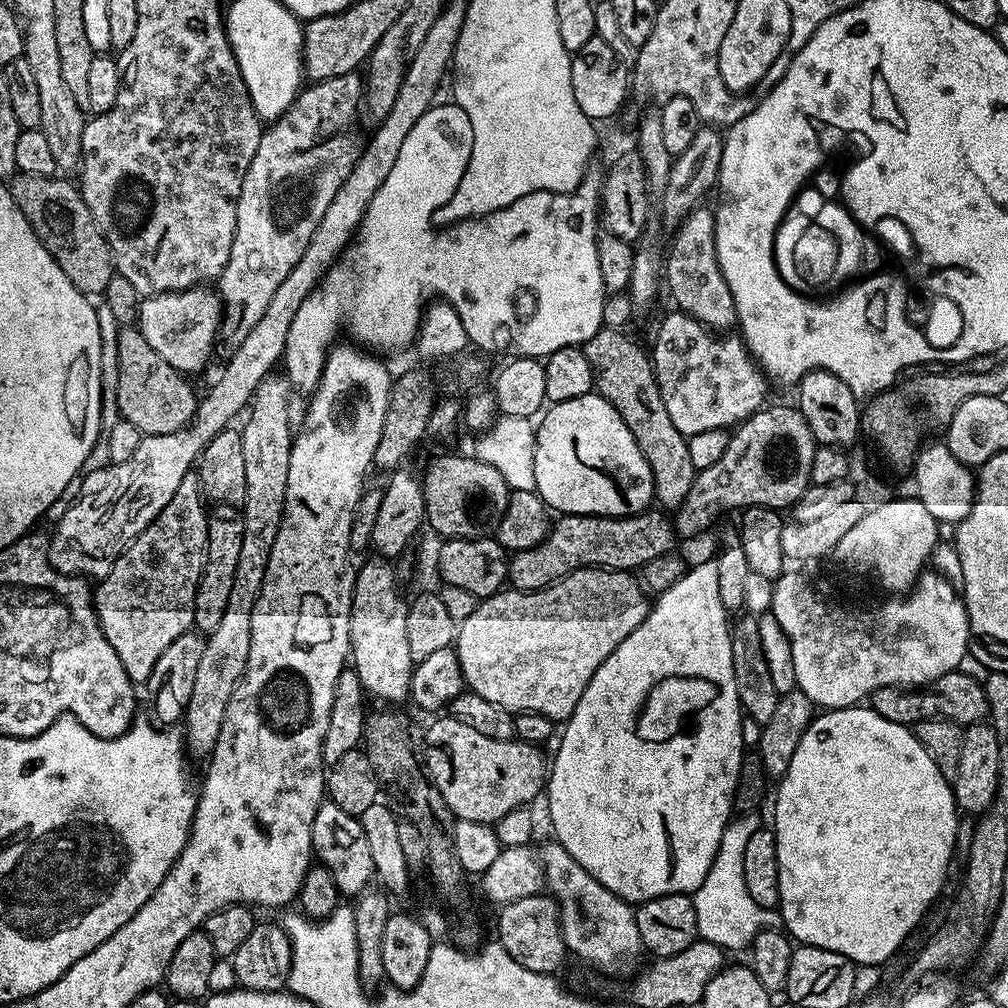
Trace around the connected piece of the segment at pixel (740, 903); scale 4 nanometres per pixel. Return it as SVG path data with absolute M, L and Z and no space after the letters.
M740 814L728 821L718 846L718 854L710 866L710 874L698 886L692 896L696 911L696 935L699 939L716 944L725 950L747 949L759 932L769 927L769 909L758 906L746 890L746 878L742 878L742 862L746 855L746 841L762 827L762 820L756 814Z

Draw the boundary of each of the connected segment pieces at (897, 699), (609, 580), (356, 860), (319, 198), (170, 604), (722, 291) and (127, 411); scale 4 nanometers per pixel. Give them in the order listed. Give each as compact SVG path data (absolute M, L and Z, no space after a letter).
M957 670L942 674L942 678L938 678L927 686L909 686L907 688L882 686L872 692L870 707L882 718L905 726L914 726L918 722L935 716L941 716L943 720L953 720L961 726L979 724L988 716L984 685L979 679L975 680L970 673L964 671Z
M580 568L569 576L563 576L556 583L538 589L537 592L501 590L495 592L493 596L485 596L477 603L474 614L470 614L470 618L459 621L454 641L458 662L462 666L465 685L482 698L486 698L486 702L494 702L507 712L513 714L537 712L554 722L566 722L574 714L574 706L578 702L578 698L582 698L582 690L586 690L590 678L594 678L594 670L598 670L598 666L602 666L602 662L606 662L606 658L610 654L614 654L614 650L619 644L647 618L649 607L650 596L642 587L641 581L631 571L614 568Z
M325 802L321 804L318 814L312 823L312 851L315 859L324 868L334 874L334 882L338 886L341 897L359 897L361 892L369 891L376 871L374 858L370 858L370 845L366 838L366 830L362 830L362 822L358 816L346 814L342 806Z
M347 72L338 78L321 80L308 86L312 88L305 87L292 105L280 116L280 119L271 121L263 129L258 142L258 150L254 150L254 158L246 170L246 178L242 182L242 190L238 194L234 242L230 246L230 258L218 277L218 285L220 284L218 295L222 305L220 336L223 343L225 340L229 344L229 349L239 348L241 342L246 338L246 334L250 334L250 330L254 330L254 326L262 319L262 314L266 314L266 306L270 306L270 298L274 298L274 290L278 290L278 286L282 286L282 282L286 279L286 274L290 274L290 270L294 270L294 266L298 266L298 258L302 258L302 254L310 242L310 237L314 235L314 230L318 230L318 222L322 222L322 214L326 214L326 209L330 206L334 194L338 194L338 190L342 190L346 178L350 178L350 172L354 170L354 166L360 158L366 140L364 136L360 137L360 132L356 129L356 115L359 117L362 112L362 80L361 77L358 77L356 72Z
M195 471L186 474L178 490L170 502L156 516L150 526L146 526L143 534L127 548L114 562L108 576L99 581L94 588L96 616L100 619L102 630L114 646L118 658L122 658L122 666L126 666L126 674L133 684L140 686L149 680L154 670L154 662L162 658L162 650L174 642L174 638L182 638L182 634L194 628L194 598L198 590L200 575L204 569L204 555L208 545L208 517L204 512L206 501L200 490L200 478Z
M697 206L693 208L692 211L689 212L679 224L675 225L673 232L676 233L674 233L672 236L672 249L667 249L666 259L662 269L662 276L666 281L666 292L668 288L669 294L672 295L673 302L676 303L673 305L675 305L679 311L684 312L690 318L694 318L699 324L703 324L704 327L709 330L720 330L716 328L728 328L724 330L732 330L735 329L738 324L736 318L736 303L734 302L734 294L730 294L730 286L726 286L726 278L722 278L722 266L718 266L718 258L716 257L716 213L711 207L709 209L704 207L705 206Z
M121 327L116 336L116 388L114 395L118 398L120 418L136 426L144 436L157 436L158 434L174 434L187 429L196 417L198 403L197 393L192 393L192 388L187 384L185 377L166 358L160 357L155 352L150 342L142 338L139 327Z

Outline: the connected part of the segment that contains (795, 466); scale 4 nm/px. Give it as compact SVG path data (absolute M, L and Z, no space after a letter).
M776 404L752 413L729 435L722 458L718 458L714 466L697 471L690 494L686 494L682 506L675 509L675 535L696 536L706 531L715 522L716 515L727 508L791 509L812 483L810 466L817 447L799 407Z

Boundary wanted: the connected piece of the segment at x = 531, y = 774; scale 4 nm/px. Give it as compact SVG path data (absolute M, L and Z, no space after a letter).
M451 714L444 715L436 718L441 720L436 720L429 728L423 729L424 767L434 786L438 786L442 798L446 798L446 806L450 806L452 815L457 820L495 825L497 820L510 811L531 805L531 800L539 792L541 795L545 791L550 764L547 759L544 761L544 756L540 753L543 751L537 745L525 744L519 738L495 740L486 734L478 734L474 726L457 720Z

